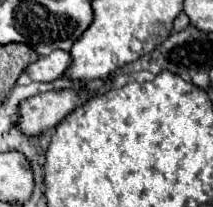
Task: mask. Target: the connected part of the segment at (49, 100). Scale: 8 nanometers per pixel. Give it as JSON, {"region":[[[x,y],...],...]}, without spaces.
{"region":[[[59,90],[33,96],[21,104],[19,126],[25,134],[43,134],[55,128],[73,108],[81,104],[77,90]]]}

